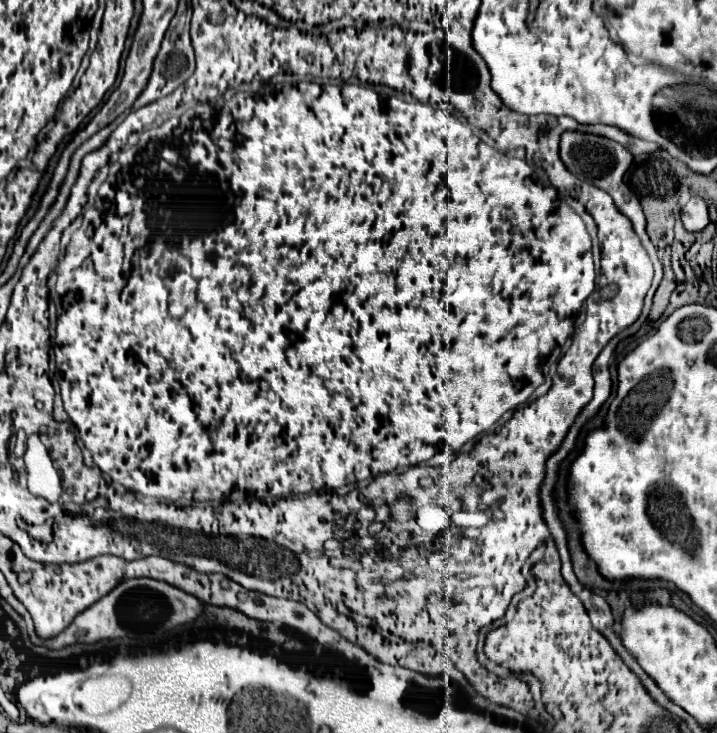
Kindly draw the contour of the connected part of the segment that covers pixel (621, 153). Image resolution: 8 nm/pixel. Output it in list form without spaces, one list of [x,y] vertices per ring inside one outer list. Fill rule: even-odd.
[[[564,132],[562,134],[562,140],[560,140],[560,158],[562,162],[566,164],[566,168],[580,180],[588,182],[588,184],[594,184],[602,190],[606,190],[612,198],[614,198],[614,204],[616,208],[632,222],[634,226],[634,232],[638,234],[638,238],[642,240],[644,248],[648,250],[652,262],[654,262],[654,280],[652,280],[652,288],[648,290],[646,294],[646,300],[644,300],[644,310],[642,310],[642,316],[638,318],[640,322],[644,322],[648,318],[648,312],[650,312],[650,296],[656,292],[658,284],[660,284],[660,278],[662,278],[662,264],[656,256],[656,250],[646,234],[646,222],[644,222],[644,214],[642,214],[642,206],[640,206],[640,200],[636,198],[634,192],[628,190],[628,186],[622,182],[622,176],[624,172],[628,170],[628,166],[632,164],[632,154],[618,142],[610,140],[610,138],[604,138],[604,136],[596,136],[596,134],[582,134],[582,132]]]

